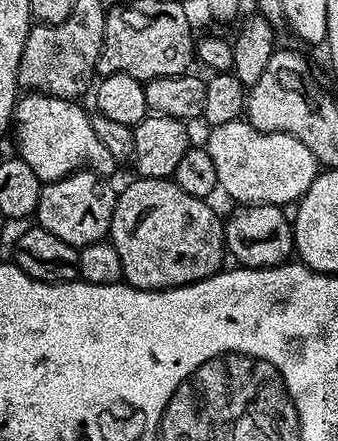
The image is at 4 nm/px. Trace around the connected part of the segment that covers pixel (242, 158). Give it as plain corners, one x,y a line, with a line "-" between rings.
244,118
236,119
235,121
227,121
227,125
219,125
218,127
212,128
208,133
210,134
209,140
204,140
203,146
207,154
211,157
211,162
215,165
218,188
220,188
222,192
225,190
226,193
234,199
234,204
248,205
251,203
271,203
280,205
283,203
297,203
305,196
307,189
311,189
311,185
319,174
319,164
315,157
315,153
311,153
311,149
307,149
307,145
303,145
303,141
299,141
287,133
267,133
266,131
260,131
252,127

